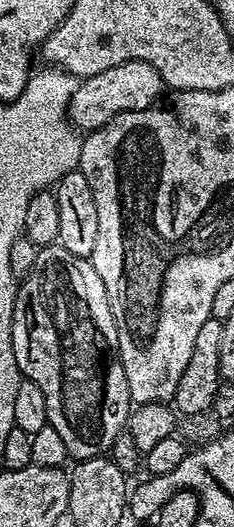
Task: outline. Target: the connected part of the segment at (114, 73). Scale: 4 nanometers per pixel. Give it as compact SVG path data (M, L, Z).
M135 59L124 61L120 65L112 65L112 69L85 76L79 82L76 93L70 98L68 119L79 132L99 131L118 115L155 106L161 100L158 98L162 91L164 92L162 78L156 69L152 69L152 65Z

